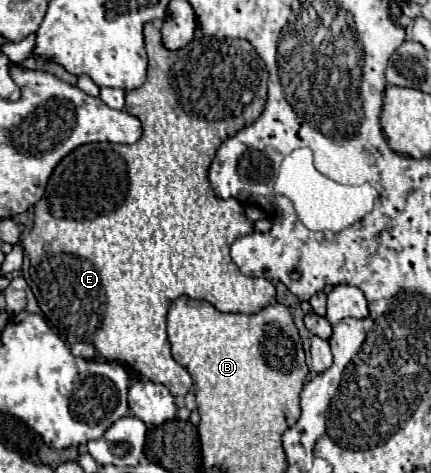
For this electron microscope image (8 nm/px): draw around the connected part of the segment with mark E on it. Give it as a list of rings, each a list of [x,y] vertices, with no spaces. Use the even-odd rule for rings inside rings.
[[[153,23],[145,25],[143,35],[145,35],[145,49],[147,49],[147,57],[149,57],[147,81],[141,87],[125,93],[125,105],[131,105],[127,109],[129,115],[135,115],[143,125],[141,139],[135,141],[133,145],[115,145],[115,149],[113,149],[113,145],[101,145],[101,143],[91,145],[89,143],[89,145],[81,145],[81,147],[73,149],[67,157],[63,157],[49,177],[43,199],[35,205],[33,229],[23,233],[21,247],[27,251],[27,255],[31,259],[29,275],[31,275],[31,287],[33,287],[35,299],[37,299],[45,319],[49,321],[49,325],[55,327],[61,337],[65,337],[67,345],[73,345],[79,341],[91,343],[91,345],[95,345],[95,349],[101,357],[105,357],[109,361],[127,363],[135,371],[139,371],[143,377],[165,385],[175,397],[185,397],[191,391],[193,381],[191,381],[187,369],[181,367],[179,363],[175,363],[175,359],[171,357],[171,349],[169,349],[169,341],[167,341],[167,333],[165,333],[165,317],[167,317],[169,303],[181,295],[187,295],[191,299],[211,301],[211,305],[223,313],[257,313],[265,305],[269,305],[269,301],[275,297],[275,287],[271,281],[245,277],[245,275],[241,275],[237,265],[231,261],[229,245],[237,237],[253,233],[253,221],[247,219],[245,209],[239,201],[233,201],[233,199],[225,201],[225,199],[215,197],[213,189],[209,185],[209,179],[207,179],[207,169],[211,165],[211,159],[213,159],[219,143],[225,141],[227,137],[235,135],[241,127],[253,123],[261,115],[263,105],[267,101],[267,69],[265,69],[265,63],[261,61],[261,57],[251,47],[251,43],[243,41],[243,39],[225,41],[225,39],[217,39],[217,37],[199,37],[199,39],[193,39],[189,45],[181,47],[179,51],[169,51],[163,47],[161,33]]]

